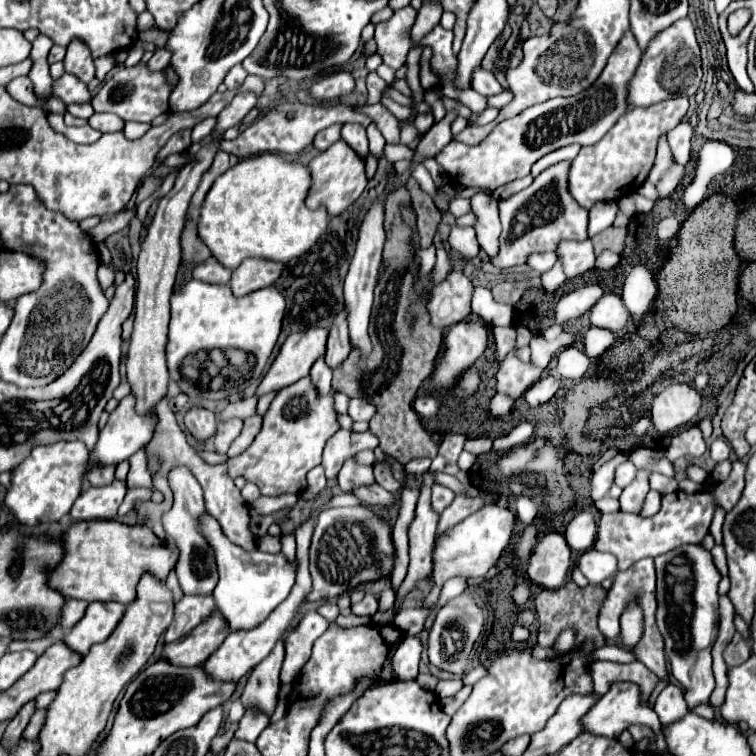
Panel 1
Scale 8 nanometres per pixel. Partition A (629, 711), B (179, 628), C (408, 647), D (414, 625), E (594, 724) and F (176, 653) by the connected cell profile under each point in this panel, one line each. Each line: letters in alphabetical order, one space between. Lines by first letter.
A E
B
C
D
F

